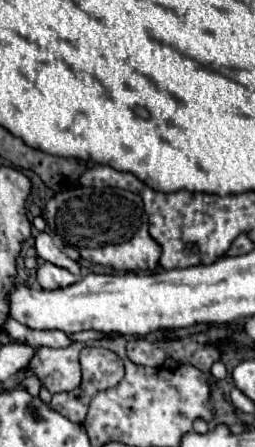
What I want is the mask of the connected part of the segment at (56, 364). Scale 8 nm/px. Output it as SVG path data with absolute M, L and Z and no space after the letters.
M71 343L69 347L51 349L39 347L29 361L29 369L41 381L49 393L63 393L73 391L81 383L81 369L79 355L85 343Z

